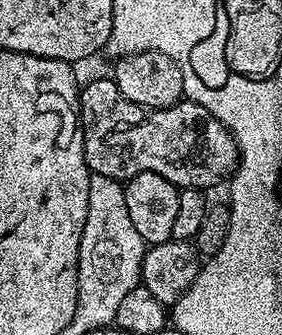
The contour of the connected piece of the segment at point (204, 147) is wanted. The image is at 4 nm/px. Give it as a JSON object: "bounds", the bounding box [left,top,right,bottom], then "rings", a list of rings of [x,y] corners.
{"bounds":[79,77,239,189],"rings":[[[105,77],[105,79],[93,79],[86,87],[84,84],[84,86],[80,88],[79,114],[81,117],[81,132],[83,133],[83,141],[85,142],[85,160],[92,174],[127,181],[139,173],[159,173],[159,177],[167,177],[167,181],[171,181],[178,189],[184,189],[186,187],[210,189],[209,187],[215,186],[216,183],[222,182],[221,184],[224,184],[226,180],[232,176],[233,172],[237,170],[239,156],[237,154],[237,142],[233,140],[232,131],[228,131],[214,115],[207,113],[207,109],[203,109],[203,105],[199,105],[198,103],[182,101],[167,109],[155,109],[154,111],[150,111],[148,107],[140,107],[131,101],[127,101],[127,97],[123,97],[123,93],[119,93],[119,89],[115,85],[113,78]]]}

